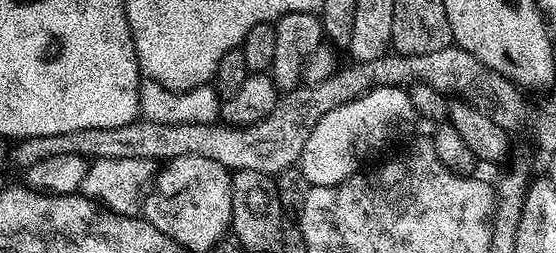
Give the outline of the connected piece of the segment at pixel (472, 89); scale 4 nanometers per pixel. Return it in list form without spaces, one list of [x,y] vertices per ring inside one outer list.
[[[455,45],[438,49],[438,53],[389,53],[382,57],[374,57],[374,61],[352,61],[349,64],[349,67],[341,66],[330,77],[326,77],[326,81],[318,81],[318,85],[301,85],[293,91],[283,92],[277,98],[272,112],[262,117],[262,121],[249,127],[229,127],[211,123],[162,125],[137,117],[133,123],[114,129],[78,129],[74,133],[29,139],[20,151],[21,168],[33,167],[40,159],[54,157],[66,151],[75,151],[92,159],[161,155],[161,160],[167,161],[183,155],[197,155],[210,157],[210,161],[218,161],[218,165],[228,168],[229,172],[254,169],[258,173],[275,177],[286,168],[299,164],[306,137],[310,137],[314,125],[318,125],[318,121],[326,117],[330,109],[338,109],[338,105],[346,105],[362,97],[367,91],[379,87],[429,87],[440,95],[451,97],[461,103],[469,103],[474,109],[490,117],[494,125],[502,125],[502,129],[509,133],[526,130],[528,122],[532,119],[532,111],[524,100],[525,92],[521,88],[502,77],[502,73],[482,65],[478,57]]]

